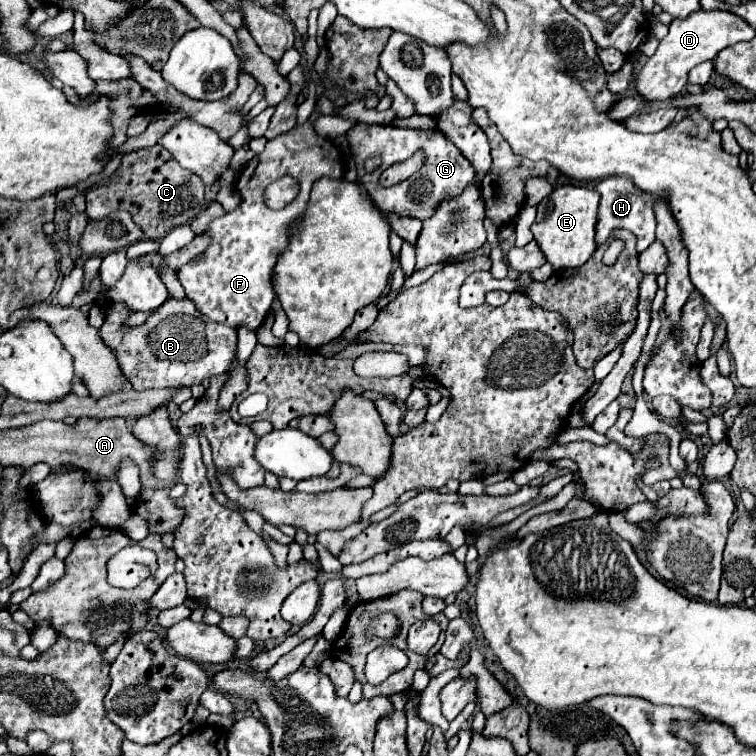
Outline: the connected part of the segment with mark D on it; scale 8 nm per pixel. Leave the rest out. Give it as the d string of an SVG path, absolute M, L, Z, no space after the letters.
M695 11L687 19L673 19L669 25L667 37L659 43L655 55L647 59L639 77L637 77L637 91L649 101L667 101L673 95L679 95L681 89L687 85L687 73L705 61L711 61L721 49L751 41L755 37L755 29L747 25L741 17L727 11Z

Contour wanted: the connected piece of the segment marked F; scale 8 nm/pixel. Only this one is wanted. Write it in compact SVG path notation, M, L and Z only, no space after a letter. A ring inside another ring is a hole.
M305 123L295 127L271 141L263 153L255 155L247 167L241 171L235 187L241 197L241 205L215 219L207 233L211 235L211 245L205 249L201 263L183 265L177 273L185 293L195 301L197 309L211 321L225 323L231 327L247 325L257 329L263 323L265 313L275 297L271 285L271 273L275 269L275 259L287 249L291 233L303 221L303 213L309 203L311 185L319 177L343 179L343 153L339 147L315 133L315 129ZM279 177L295 177L299 183L299 195L285 209L269 209L265 203L265 189Z

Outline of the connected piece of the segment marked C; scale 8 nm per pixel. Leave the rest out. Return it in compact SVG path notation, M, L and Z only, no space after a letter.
M163 145L145 147L139 151L131 151L123 157L119 169L121 179L111 185L99 185L93 187L87 197L87 217L93 221L99 221L115 211L129 211L133 221L139 225L139 229L145 233L147 239L163 239L171 229L179 225L189 225L191 219L199 215L205 203L205 185L201 179L183 169L173 155L163 149Z

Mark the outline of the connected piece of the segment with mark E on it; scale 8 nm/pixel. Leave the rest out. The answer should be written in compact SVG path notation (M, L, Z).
M577 185L555 187L539 205L537 219L531 227L535 241L545 253L547 261L555 269L579 267L595 253L595 221L597 221L599 193L595 189L585 189Z

